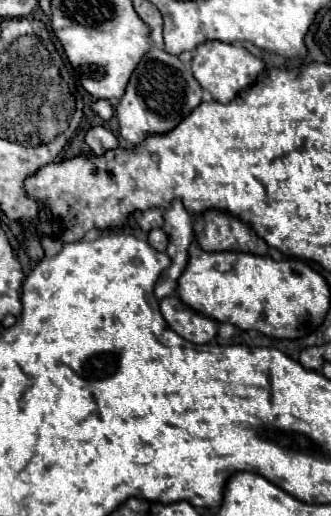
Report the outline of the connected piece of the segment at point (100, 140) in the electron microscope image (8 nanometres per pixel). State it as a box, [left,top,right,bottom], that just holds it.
[84,125,118,153]

